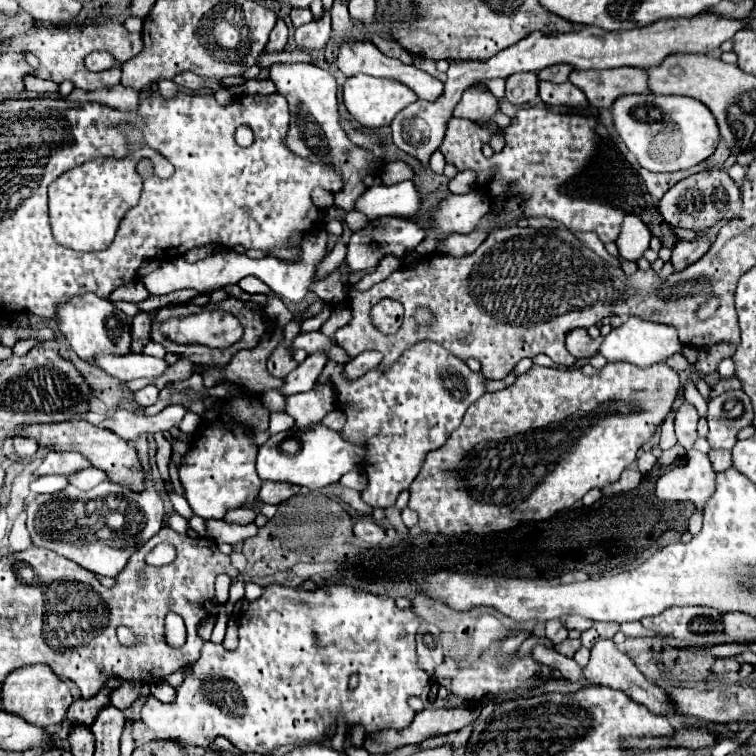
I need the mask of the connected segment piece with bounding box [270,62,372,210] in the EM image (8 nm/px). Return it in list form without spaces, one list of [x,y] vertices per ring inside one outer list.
[[[296,62],[296,64],[272,64],[270,80],[276,84],[278,92],[290,104],[290,130],[286,136],[288,150],[292,150],[294,154],[306,160],[326,162],[340,168],[344,176],[344,190],[334,194],[334,204],[342,210],[354,210],[356,198],[360,198],[366,190],[366,186],[362,184],[362,178],[368,176],[372,154],[368,150],[354,146],[340,126],[334,76],[312,64]]]

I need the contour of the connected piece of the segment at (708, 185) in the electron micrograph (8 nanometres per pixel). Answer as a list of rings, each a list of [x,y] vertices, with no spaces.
[[[708,170],[688,176],[678,184],[674,184],[658,202],[658,210],[670,226],[702,232],[720,222],[726,216],[730,204],[738,200],[740,200],[740,188],[734,184],[734,180],[724,170]]]

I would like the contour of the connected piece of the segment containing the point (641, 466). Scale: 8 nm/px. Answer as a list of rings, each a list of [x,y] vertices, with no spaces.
[[[650,450],[640,452],[640,456],[638,456],[638,470],[642,472],[642,474],[648,474],[654,464],[656,464],[656,458],[654,458],[654,454],[652,454]]]

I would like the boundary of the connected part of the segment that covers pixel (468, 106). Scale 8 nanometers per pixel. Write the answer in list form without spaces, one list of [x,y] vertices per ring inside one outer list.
[[[470,86],[464,94],[462,100],[458,102],[454,116],[456,118],[468,118],[472,122],[480,118],[488,118],[498,112],[498,98],[486,90],[486,88],[474,88]]]

